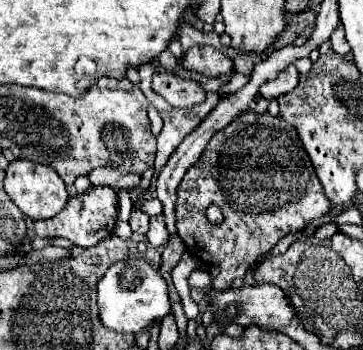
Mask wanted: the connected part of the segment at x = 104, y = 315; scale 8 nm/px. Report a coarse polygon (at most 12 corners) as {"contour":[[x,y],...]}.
{"contour":[[147,260],[97,282],[105,328],[139,334],[171,314],[167,282]]}

